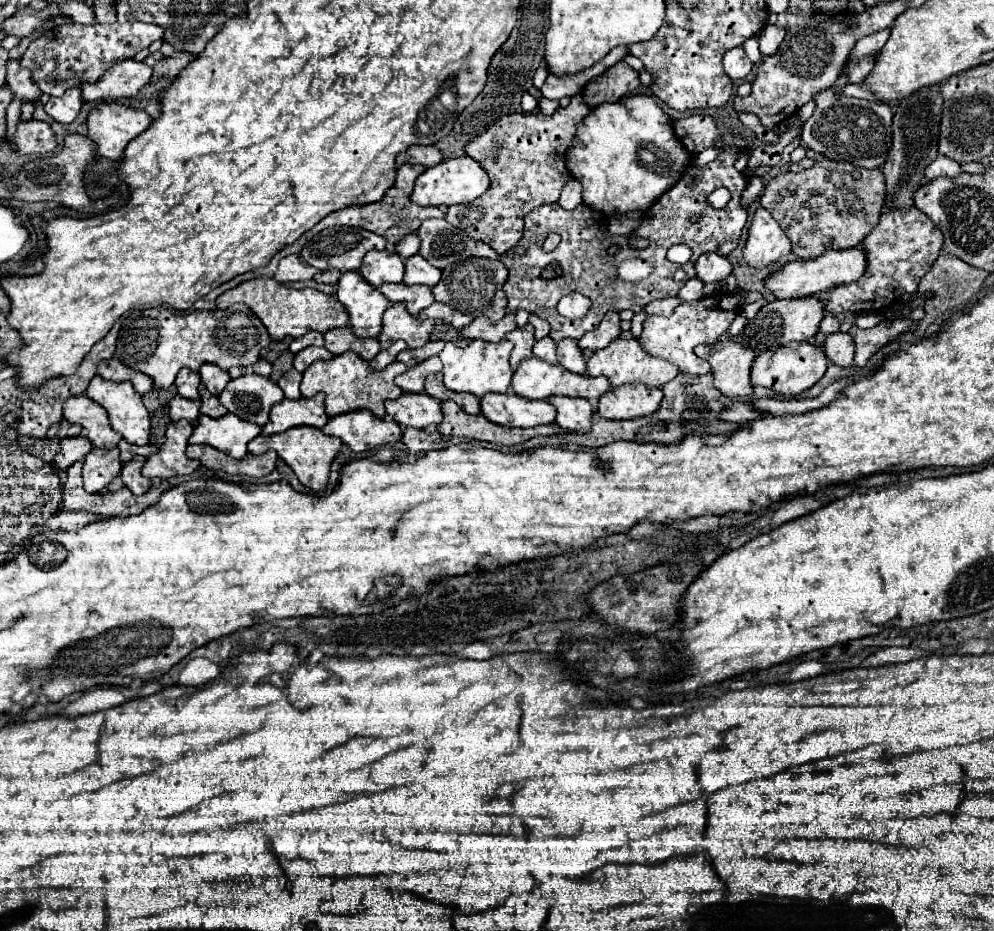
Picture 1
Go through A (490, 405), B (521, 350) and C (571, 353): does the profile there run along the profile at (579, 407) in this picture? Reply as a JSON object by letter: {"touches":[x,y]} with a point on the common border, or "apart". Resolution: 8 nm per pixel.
{"A":{"touches":[555,409]},"B":"apart","C":"apart"}

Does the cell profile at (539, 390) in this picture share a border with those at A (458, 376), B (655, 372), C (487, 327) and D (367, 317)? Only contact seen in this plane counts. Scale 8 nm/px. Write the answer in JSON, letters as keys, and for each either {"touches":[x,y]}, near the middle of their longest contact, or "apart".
{"A":{"touches":[511,381]},"B":{"touches":[600,375]},"C":"apart","D":"apart"}

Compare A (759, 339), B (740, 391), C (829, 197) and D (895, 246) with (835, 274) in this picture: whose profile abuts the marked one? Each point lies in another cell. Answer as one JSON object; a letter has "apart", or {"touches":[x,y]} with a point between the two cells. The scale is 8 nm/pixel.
{"A":{"touches":[798,297]},"B":"apart","C":{"touches":[828,249]},"D":{"touches":[863,272]}}

